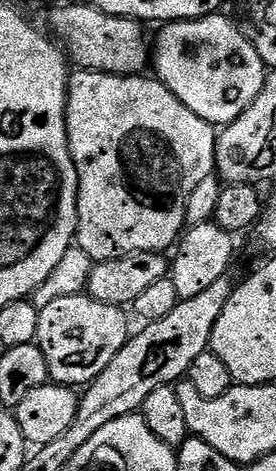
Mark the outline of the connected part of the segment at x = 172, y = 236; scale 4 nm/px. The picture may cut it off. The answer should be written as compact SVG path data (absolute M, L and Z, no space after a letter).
M77 69L69 76L69 104L65 110L67 121L67 141L71 149L71 157L75 161L75 169L79 173L79 197L77 198L77 238L76 246L83 249L94 261L123 258L125 255L137 254L140 251L168 252L180 240L187 224L185 210L188 198L202 184L203 179L215 171L215 149L218 132L214 124L203 117L191 113L175 93L165 88L164 83L156 77L145 79L140 75L104 75L101 71Z

